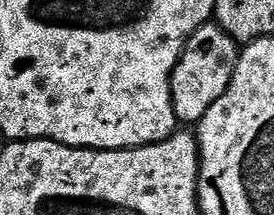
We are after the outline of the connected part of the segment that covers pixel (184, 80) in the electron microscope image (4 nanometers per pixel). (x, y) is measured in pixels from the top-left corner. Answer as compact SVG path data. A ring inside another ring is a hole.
M217 24L202 26L187 40L184 52L170 77L172 108L179 123L197 124L204 116L204 112L208 112L208 108L212 108L212 104L216 104L216 100L224 96L236 72L239 53L239 43Z

